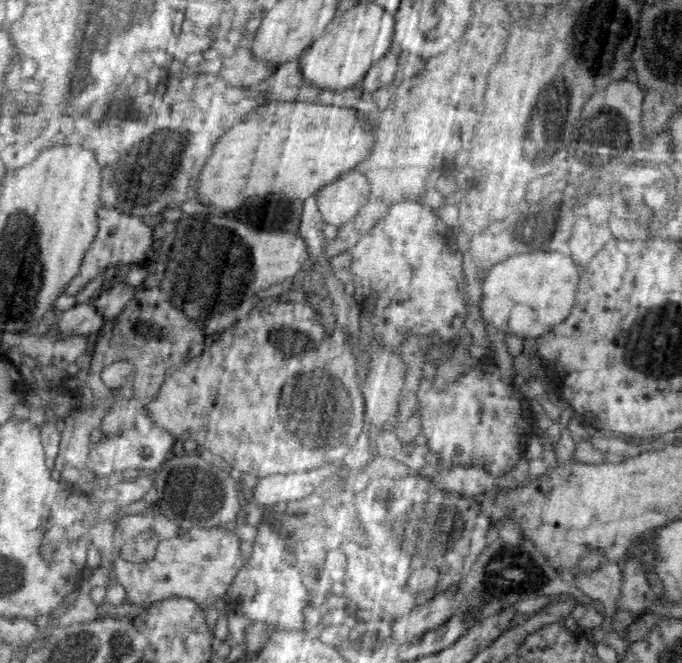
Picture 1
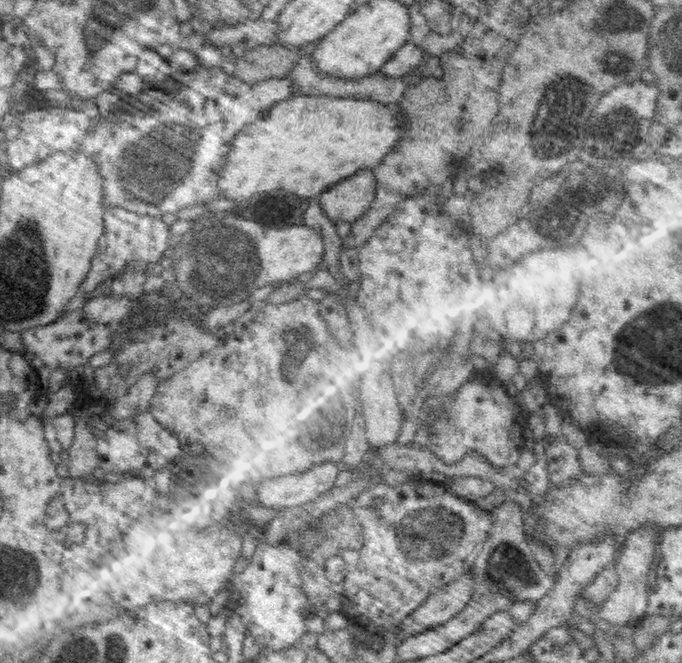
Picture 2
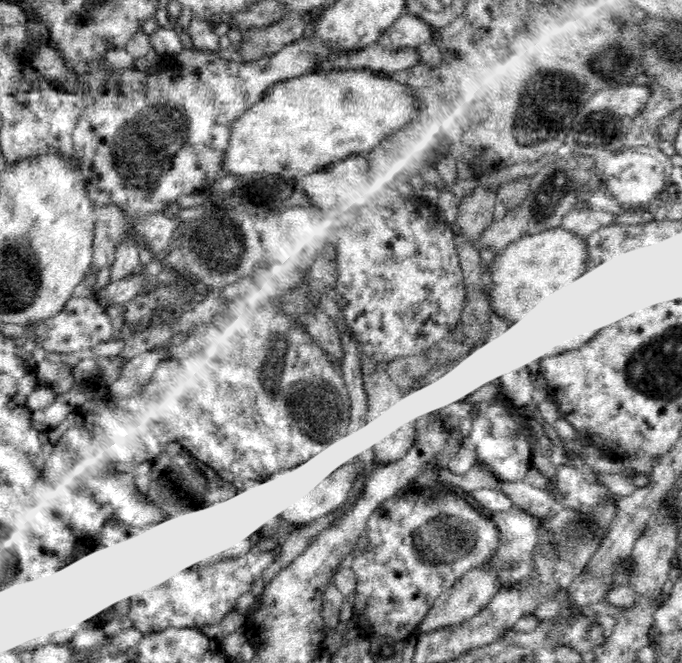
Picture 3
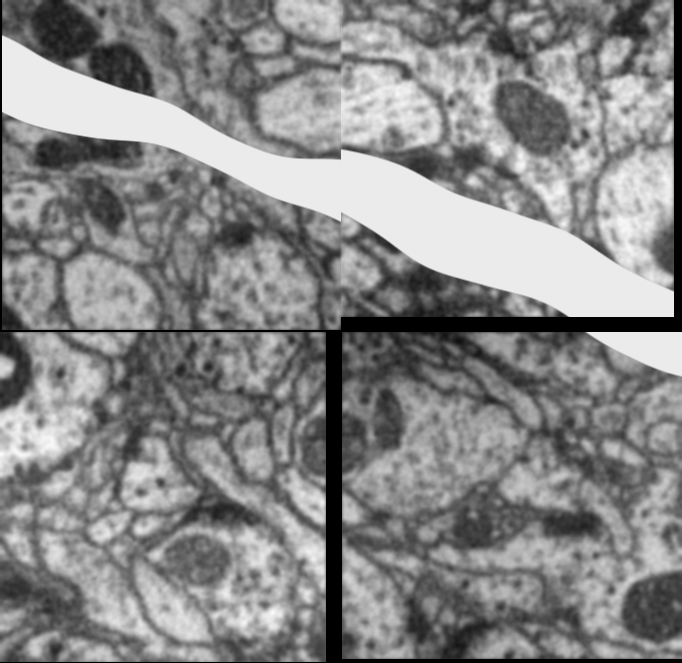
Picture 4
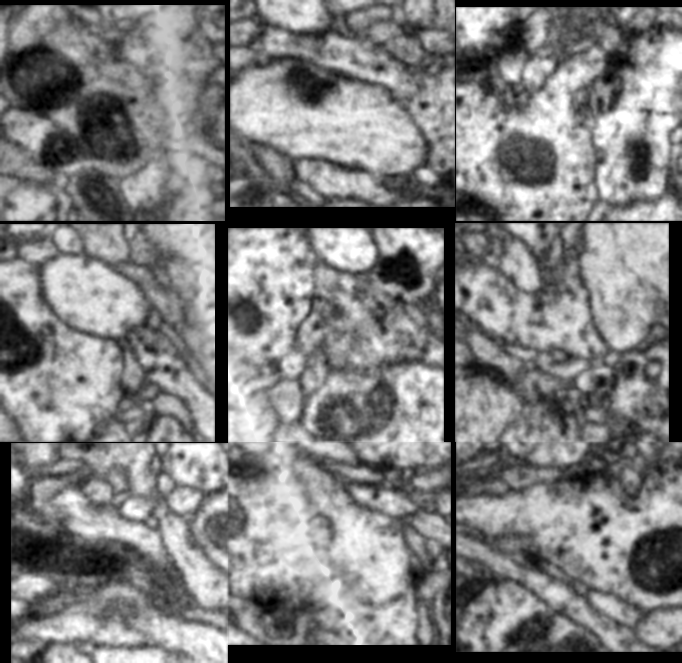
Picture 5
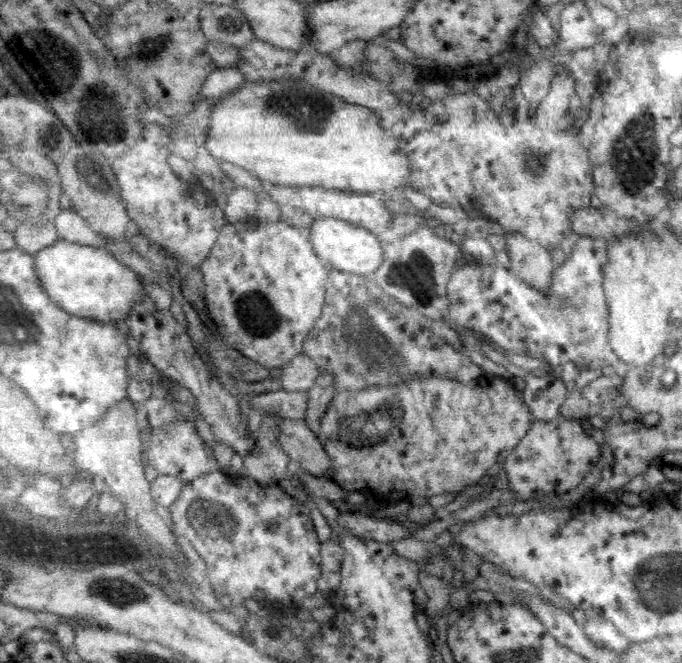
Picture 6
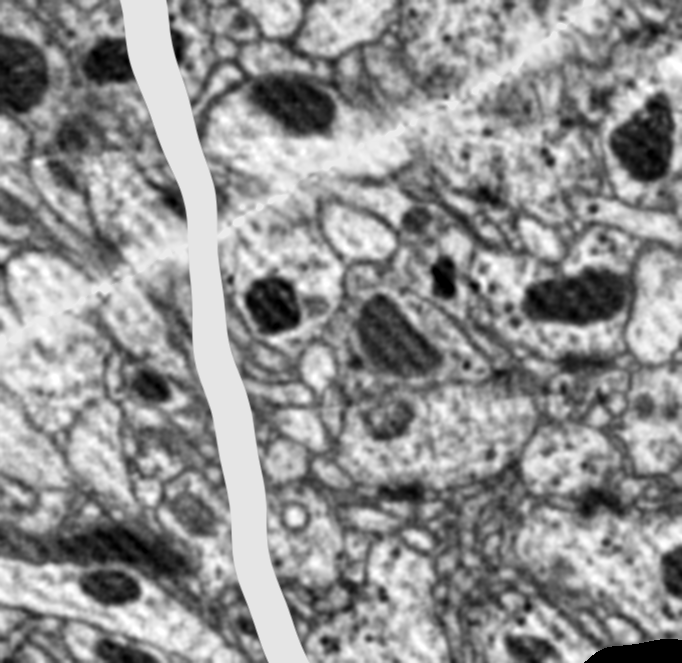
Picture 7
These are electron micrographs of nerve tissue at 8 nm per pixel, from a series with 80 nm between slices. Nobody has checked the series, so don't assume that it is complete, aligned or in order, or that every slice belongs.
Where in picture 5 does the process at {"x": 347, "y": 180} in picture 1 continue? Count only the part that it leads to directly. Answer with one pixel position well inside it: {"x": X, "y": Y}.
{"x": 335, "y": 182}

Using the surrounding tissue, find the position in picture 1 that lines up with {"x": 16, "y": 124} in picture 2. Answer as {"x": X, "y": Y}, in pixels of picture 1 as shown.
{"x": 9, "y": 129}

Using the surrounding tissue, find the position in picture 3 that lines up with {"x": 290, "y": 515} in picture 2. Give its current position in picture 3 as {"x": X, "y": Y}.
{"x": 298, "y": 531}

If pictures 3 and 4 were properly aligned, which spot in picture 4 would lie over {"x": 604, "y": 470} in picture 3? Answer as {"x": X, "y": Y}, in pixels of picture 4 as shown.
{"x": 46, "y": 493}

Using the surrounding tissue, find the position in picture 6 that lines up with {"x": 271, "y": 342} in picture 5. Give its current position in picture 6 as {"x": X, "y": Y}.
{"x": 285, "y": 346}

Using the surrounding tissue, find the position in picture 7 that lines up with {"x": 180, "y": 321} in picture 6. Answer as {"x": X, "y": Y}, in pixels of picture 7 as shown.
{"x": 170, "y": 321}

